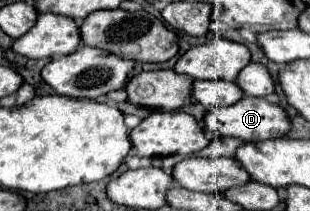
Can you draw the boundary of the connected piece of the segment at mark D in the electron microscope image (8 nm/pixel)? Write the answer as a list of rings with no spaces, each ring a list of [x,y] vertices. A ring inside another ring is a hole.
[[[243,97],[235,105],[215,107],[207,111],[203,123],[205,131],[211,131],[221,137],[237,137],[241,141],[265,141],[265,139],[285,137],[285,133],[291,129],[287,113],[279,105],[267,103],[263,97]]]

